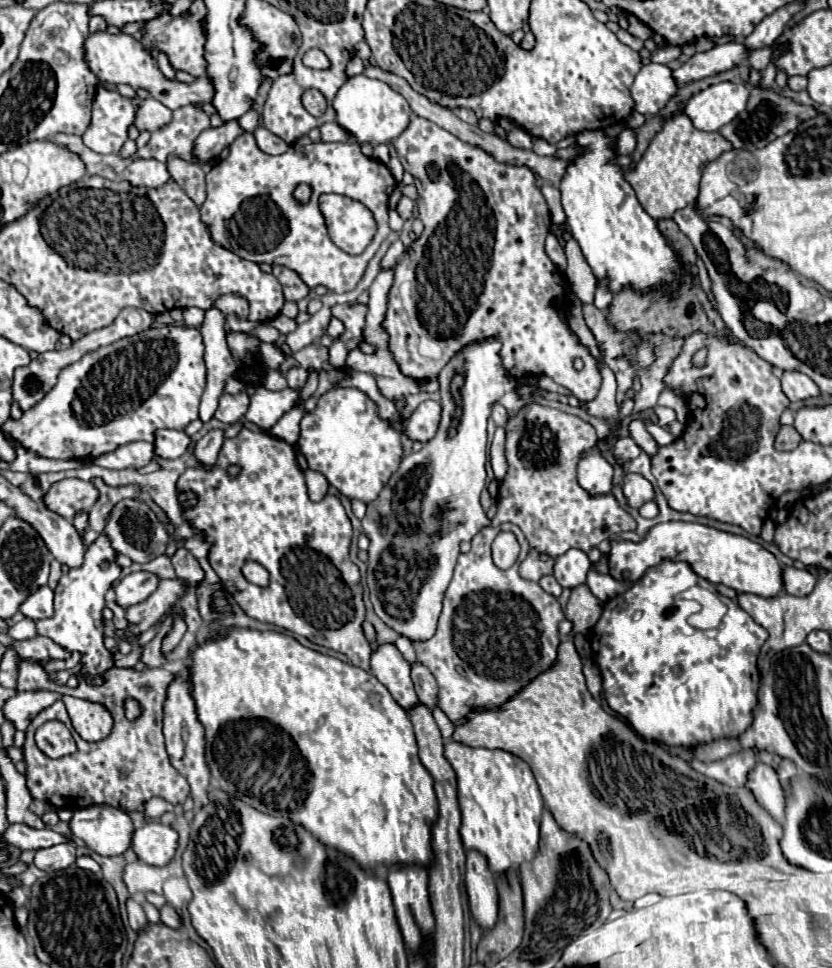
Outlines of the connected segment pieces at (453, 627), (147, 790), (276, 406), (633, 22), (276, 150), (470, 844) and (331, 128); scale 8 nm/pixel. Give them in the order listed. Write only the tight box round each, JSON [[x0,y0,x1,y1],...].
[[413,524,565,724],[13,636,189,812],[247,386,301,430],[627,16,651,40],[253,128,289,154],[445,740,543,872],[319,122,351,142]]

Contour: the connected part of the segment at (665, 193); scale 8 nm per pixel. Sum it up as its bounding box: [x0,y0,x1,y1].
[625,114,731,218]

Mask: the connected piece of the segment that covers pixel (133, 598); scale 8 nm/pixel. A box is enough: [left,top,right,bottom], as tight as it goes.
[115,570,159,608]

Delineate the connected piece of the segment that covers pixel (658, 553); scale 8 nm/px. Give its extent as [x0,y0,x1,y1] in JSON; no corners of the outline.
[609,522,783,598]

